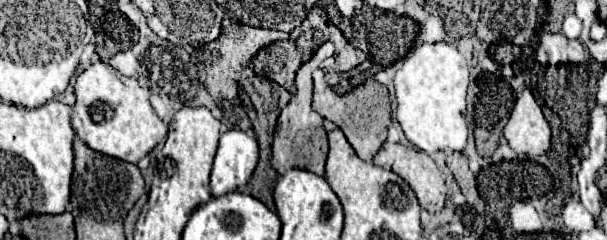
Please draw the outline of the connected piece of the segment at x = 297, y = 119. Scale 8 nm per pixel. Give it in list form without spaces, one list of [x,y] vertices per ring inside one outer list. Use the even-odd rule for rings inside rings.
[[[323,45],[309,63],[305,63],[299,71],[297,71],[297,93],[293,95],[293,99],[289,101],[289,105],[283,109],[283,113],[277,119],[277,131],[275,139],[273,139],[273,159],[271,159],[271,167],[281,173],[281,171],[289,171],[289,169],[305,169],[317,175],[325,175],[325,159],[327,159],[327,133],[323,129],[323,117],[319,113],[315,113],[311,109],[311,95],[313,95],[313,79],[311,73],[313,69],[317,69],[325,57],[329,57],[327,53],[327,45]]]

